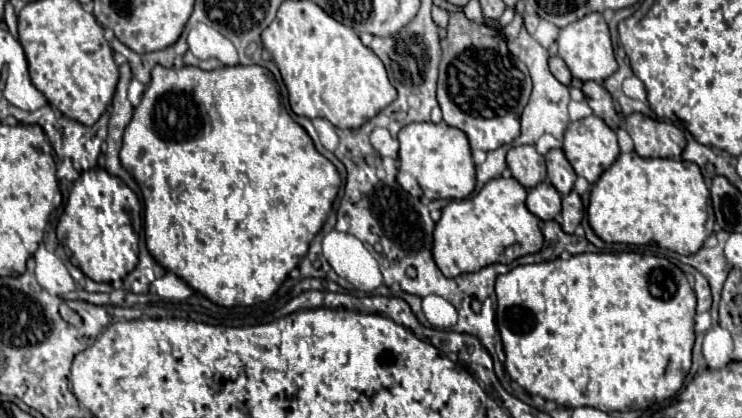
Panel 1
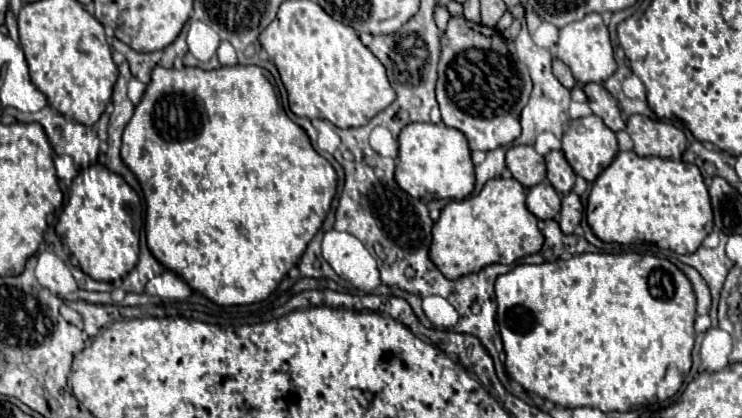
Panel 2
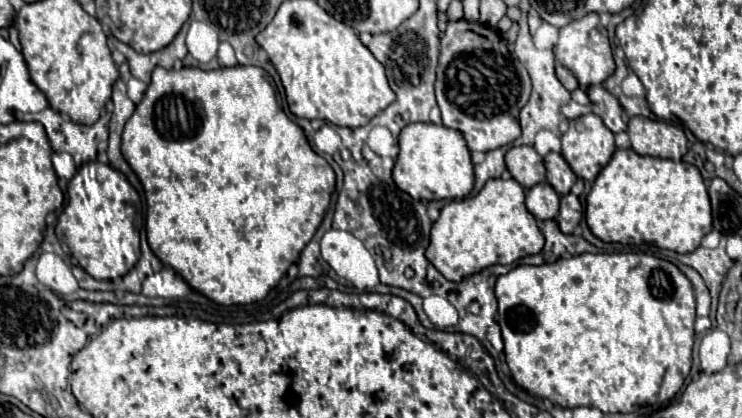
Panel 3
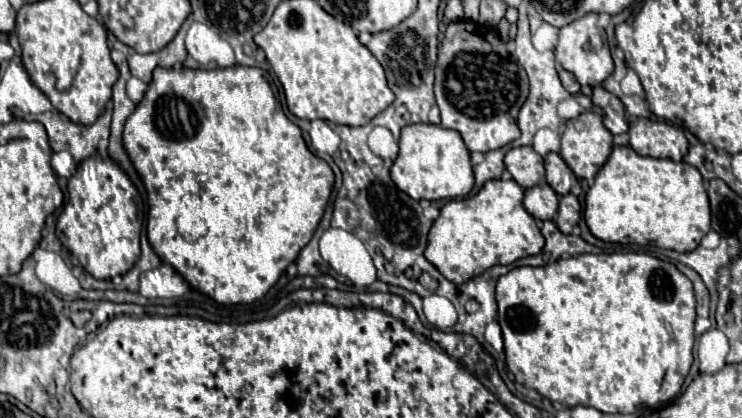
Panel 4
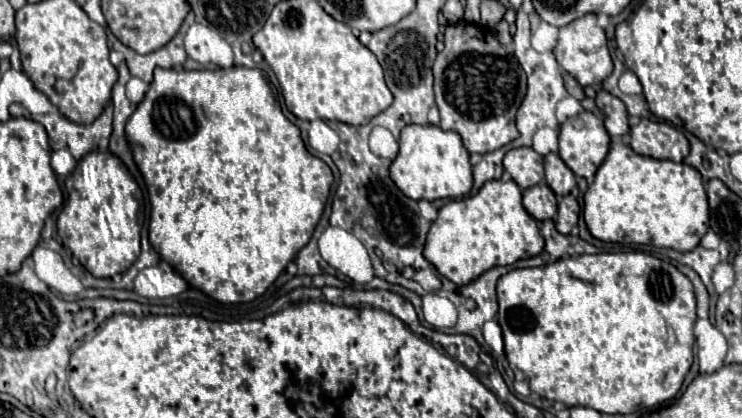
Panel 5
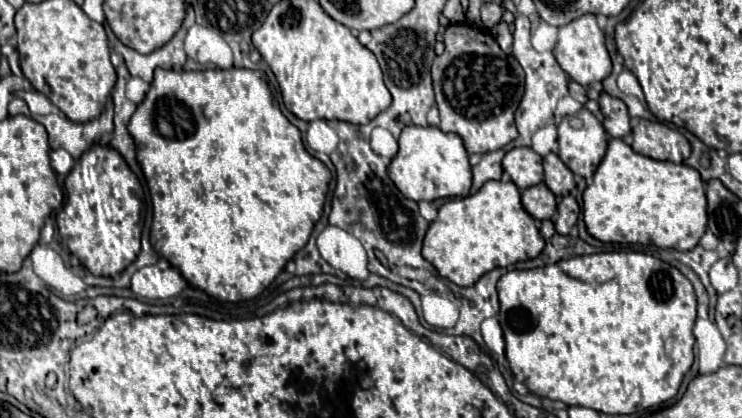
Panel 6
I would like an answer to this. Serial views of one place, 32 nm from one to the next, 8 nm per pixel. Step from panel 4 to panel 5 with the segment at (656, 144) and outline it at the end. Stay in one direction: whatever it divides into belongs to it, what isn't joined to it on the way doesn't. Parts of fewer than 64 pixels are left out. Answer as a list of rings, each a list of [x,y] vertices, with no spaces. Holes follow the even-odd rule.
[[[642,118],[630,128],[630,136],[632,150],[642,156],[682,162],[690,154],[690,144],[686,136],[664,122],[652,122],[648,118]]]

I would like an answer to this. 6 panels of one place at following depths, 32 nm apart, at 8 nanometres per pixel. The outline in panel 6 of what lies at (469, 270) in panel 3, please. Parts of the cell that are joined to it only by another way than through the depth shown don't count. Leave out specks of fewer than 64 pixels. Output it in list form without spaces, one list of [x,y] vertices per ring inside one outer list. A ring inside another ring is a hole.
[[[494,180],[486,182],[472,196],[444,202],[422,244],[422,256],[442,278],[454,282],[456,286],[472,286],[486,272],[532,260],[542,250],[544,238],[540,236],[534,218],[522,208],[516,184]]]

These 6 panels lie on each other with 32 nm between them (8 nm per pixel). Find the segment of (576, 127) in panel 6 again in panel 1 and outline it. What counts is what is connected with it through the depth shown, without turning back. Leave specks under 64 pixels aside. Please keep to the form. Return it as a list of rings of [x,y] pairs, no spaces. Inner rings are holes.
[[[588,116],[578,122],[572,122],[564,134],[564,144],[562,144],[562,150],[568,158],[568,162],[572,164],[574,172],[578,176],[584,176],[590,184],[594,184],[600,174],[612,166],[612,162],[616,160],[618,156],[618,142],[616,142],[616,132],[612,128],[608,128],[604,124],[604,120],[600,120],[598,116]]]

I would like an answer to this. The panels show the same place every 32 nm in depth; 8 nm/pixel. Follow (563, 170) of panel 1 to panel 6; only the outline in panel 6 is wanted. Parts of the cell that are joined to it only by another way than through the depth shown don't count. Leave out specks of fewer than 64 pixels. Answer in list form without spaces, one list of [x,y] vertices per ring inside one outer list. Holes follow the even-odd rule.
[[[556,154],[544,156],[544,182],[556,198],[568,196],[576,188],[574,174],[564,166],[564,162]]]

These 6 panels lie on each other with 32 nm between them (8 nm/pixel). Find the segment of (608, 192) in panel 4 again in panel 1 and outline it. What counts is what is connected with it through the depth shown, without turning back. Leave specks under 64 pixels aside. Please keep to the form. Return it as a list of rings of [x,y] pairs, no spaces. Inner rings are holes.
[[[628,152],[628,154],[618,154],[616,162],[598,178],[598,182],[592,186],[590,192],[590,204],[588,204],[588,222],[594,230],[594,234],[598,238],[602,238],[604,242],[618,242],[618,244],[650,244],[656,242],[660,248],[668,248],[672,252],[678,254],[694,254],[704,240],[714,232],[714,210],[712,210],[712,202],[710,202],[710,192],[704,184],[704,178],[700,174],[700,168],[694,162],[684,162],[684,160],[670,160],[670,158],[642,158],[636,152]]]

